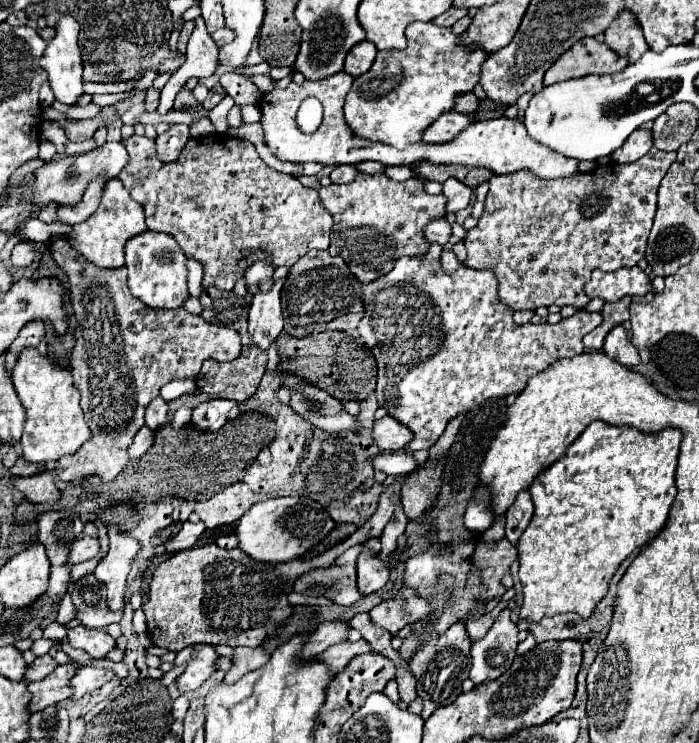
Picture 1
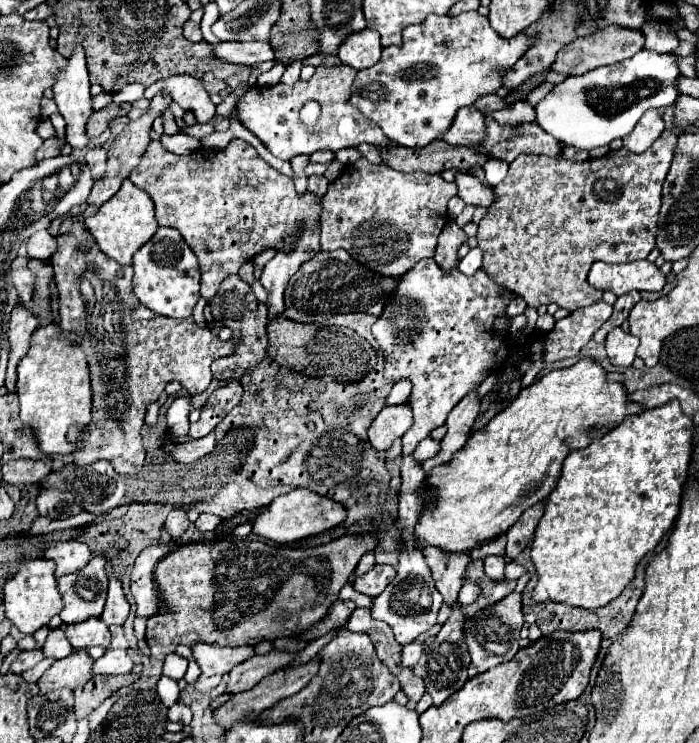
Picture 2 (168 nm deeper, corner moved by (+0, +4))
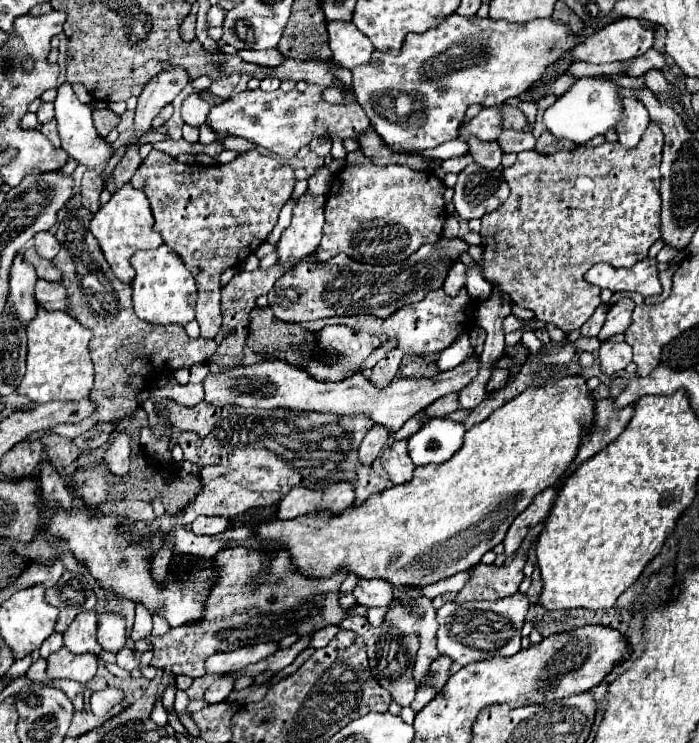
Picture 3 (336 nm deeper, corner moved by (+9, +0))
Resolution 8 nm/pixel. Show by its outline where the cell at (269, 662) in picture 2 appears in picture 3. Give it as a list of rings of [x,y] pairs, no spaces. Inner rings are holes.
[[[220,677],[216,679],[204,693],[204,701],[214,705],[214,703],[222,703],[228,699],[228,695],[232,693],[232,687],[234,687],[234,679],[230,677]]]

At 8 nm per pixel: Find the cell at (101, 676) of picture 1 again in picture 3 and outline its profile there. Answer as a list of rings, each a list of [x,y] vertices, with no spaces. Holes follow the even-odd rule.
[[[124,647],[124,649],[120,649],[118,655],[116,655],[116,663],[118,663],[122,669],[134,671],[136,667],[140,667],[140,653]]]

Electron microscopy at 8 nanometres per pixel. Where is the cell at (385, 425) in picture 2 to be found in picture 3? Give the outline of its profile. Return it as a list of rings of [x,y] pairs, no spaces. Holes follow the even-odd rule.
[[[374,425],[362,439],[360,447],[358,447],[358,459],[362,465],[372,465],[372,461],[380,455],[380,451],[384,449],[386,445],[386,439],[388,439],[390,431],[386,427],[380,427],[380,425]]]

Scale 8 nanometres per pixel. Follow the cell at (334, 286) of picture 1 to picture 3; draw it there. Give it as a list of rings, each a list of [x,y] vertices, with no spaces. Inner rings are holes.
[[[440,237],[436,243],[420,247],[414,255],[410,255],[410,259],[404,259],[402,263],[368,265],[368,263],[352,261],[344,253],[332,257],[330,261],[316,261],[316,263],[302,261],[274,283],[274,289],[268,293],[268,303],[274,311],[274,317],[288,323],[306,323],[306,321],[316,321],[316,319],[334,317],[334,315],[376,315],[386,319],[400,307],[422,301],[426,297],[426,291],[434,291],[434,287],[440,289],[446,279],[446,271],[450,271],[450,267],[460,259],[462,253],[468,253],[468,249],[470,245],[462,237],[454,237],[454,239]]]

